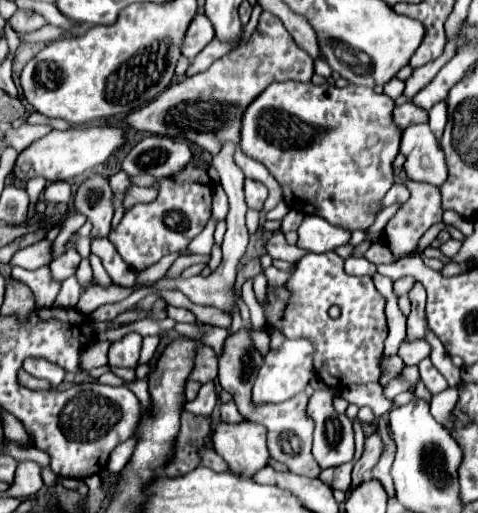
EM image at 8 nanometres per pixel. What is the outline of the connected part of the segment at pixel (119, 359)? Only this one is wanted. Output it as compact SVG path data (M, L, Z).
M138 332L126 334L122 340L118 340L110 346L108 362L112 366L132 366L132 368L136 368L138 356L140 356L140 344L142 344L142 336Z

